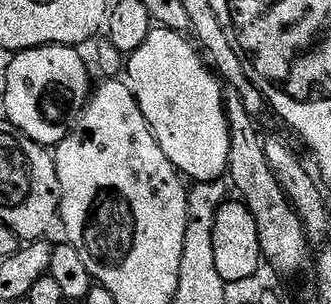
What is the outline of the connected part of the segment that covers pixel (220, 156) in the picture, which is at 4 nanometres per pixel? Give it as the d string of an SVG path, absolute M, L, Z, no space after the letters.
M154 27L148 38L129 57L129 76L127 83L133 90L139 110L149 123L153 137L159 142L163 154L173 163L174 168L182 177L189 180L208 180L216 177L222 171L223 161L227 156L227 129L223 119L223 108L219 103L219 94L209 85L207 77L201 73L197 65L198 49L188 44L180 31L169 28Z

